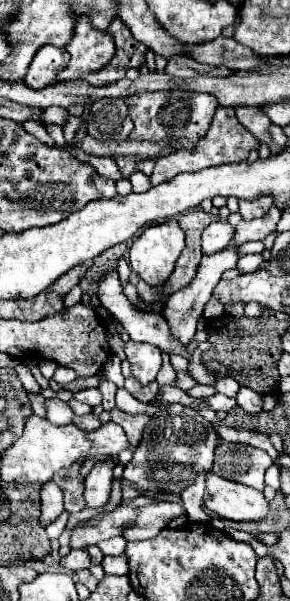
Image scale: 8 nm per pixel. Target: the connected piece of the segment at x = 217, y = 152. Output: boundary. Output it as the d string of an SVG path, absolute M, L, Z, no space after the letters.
M219 107L215 113L215 121L211 123L207 135L195 145L195 149L187 151L187 149L179 149L173 151L165 157L159 157L153 175L151 175L151 185L159 185L163 181L173 179L175 175L183 173L183 171L201 171L207 167L215 167L215 165L225 165L225 163L241 163L249 157L251 149L257 149L261 143L237 121L235 109L233 107Z

